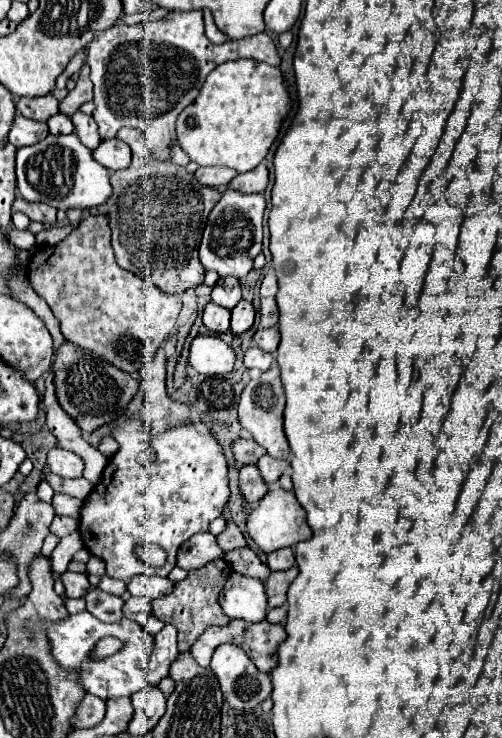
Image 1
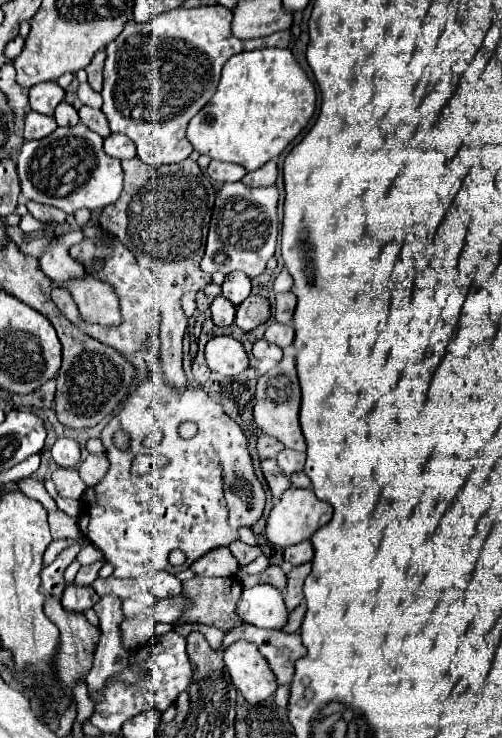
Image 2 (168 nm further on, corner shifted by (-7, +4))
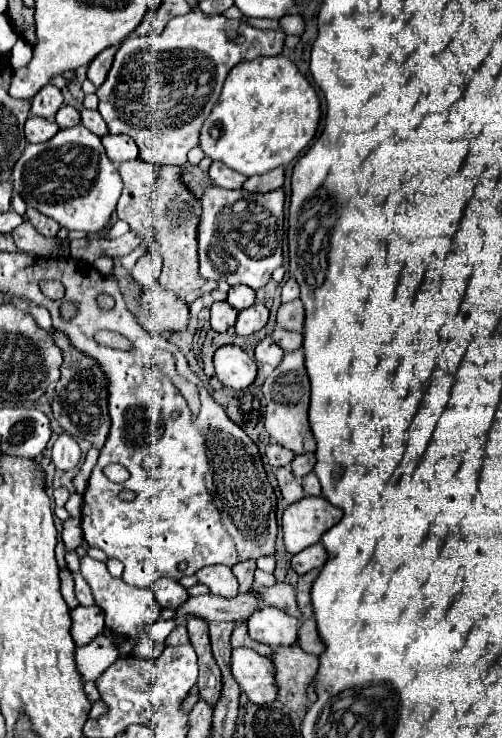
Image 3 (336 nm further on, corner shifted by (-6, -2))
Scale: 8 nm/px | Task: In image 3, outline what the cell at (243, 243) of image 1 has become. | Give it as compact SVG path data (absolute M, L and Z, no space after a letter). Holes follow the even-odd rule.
M210 186L202 196L202 218L198 226L200 274L206 280L226 280L230 286L246 284L254 290L266 286L272 272L282 266L284 192L252 194Z

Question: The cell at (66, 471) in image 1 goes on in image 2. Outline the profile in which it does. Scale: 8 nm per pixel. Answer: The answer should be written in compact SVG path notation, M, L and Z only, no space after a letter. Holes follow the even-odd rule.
M59 438L51 446L51 456L61 468L73 468L75 464L79 464L79 454L79 444L71 438Z

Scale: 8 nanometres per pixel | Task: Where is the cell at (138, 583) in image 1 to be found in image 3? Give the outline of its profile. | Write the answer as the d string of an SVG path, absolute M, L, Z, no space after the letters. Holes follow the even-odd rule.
M160 578L158 582L152 584L152 592L156 596L156 602L162 606L162 608L168 608L168 606L174 606L178 608L186 598L188 598L188 592L186 588L182 588L176 580L172 578Z

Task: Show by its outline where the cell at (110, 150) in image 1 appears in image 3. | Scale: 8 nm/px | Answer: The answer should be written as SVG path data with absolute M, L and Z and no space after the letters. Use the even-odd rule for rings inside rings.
M106 134L102 138L102 144L106 148L108 158L114 164L122 164L126 160L136 160L138 158L138 146L130 136L114 136L114 134Z

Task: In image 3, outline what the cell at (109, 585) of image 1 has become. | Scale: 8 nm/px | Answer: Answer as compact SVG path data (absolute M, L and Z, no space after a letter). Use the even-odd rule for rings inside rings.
M84 556L84 558L80 558L80 572L92 588L94 602L98 604L101 610L104 610L105 625L112 628L116 634L120 634L124 638L130 638L130 636L136 634L136 630L142 624L152 624L160 618L162 608L154 600L152 590L130 586L130 584L122 582L122 578L112 578L108 574L104 562L98 562L98 560L92 560L90 556Z

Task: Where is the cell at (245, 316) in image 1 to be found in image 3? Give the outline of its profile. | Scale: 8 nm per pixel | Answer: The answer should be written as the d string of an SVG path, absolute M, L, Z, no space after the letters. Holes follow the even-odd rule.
M254 302L254 306L244 308L242 312L238 312L238 320L236 320L236 334L248 336L254 334L258 330L262 330L268 322L268 308L260 302Z

